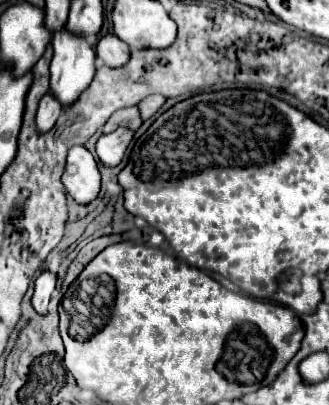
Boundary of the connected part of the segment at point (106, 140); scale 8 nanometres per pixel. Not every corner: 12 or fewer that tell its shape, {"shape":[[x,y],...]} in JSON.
{"shape":[[118,127],[96,141],[106,167],[118,165],[134,131]]}

